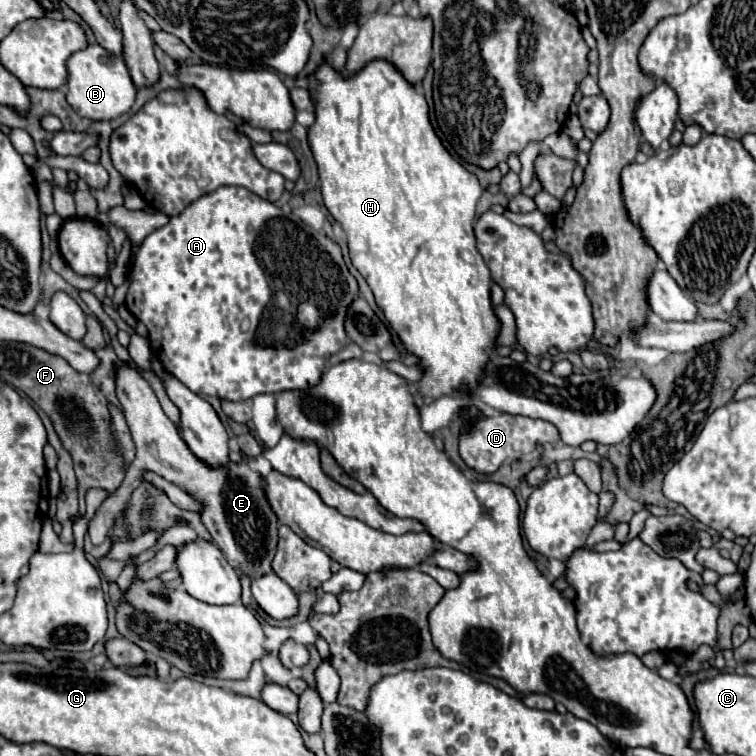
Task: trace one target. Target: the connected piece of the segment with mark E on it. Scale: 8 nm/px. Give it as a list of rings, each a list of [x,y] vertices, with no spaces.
[[[128,363],[114,367],[114,373],[116,373],[116,397],[124,409],[126,423],[132,431],[132,439],[136,445],[136,459],[126,471],[122,485],[98,507],[96,515],[88,523],[88,535],[92,543],[100,545],[106,539],[116,517],[126,507],[128,495],[138,487],[140,473],[154,471],[164,479],[168,479],[170,483],[184,487],[190,495],[196,495],[204,501],[206,505],[202,511],[204,525],[212,533],[216,545],[222,549],[226,559],[238,563],[242,573],[258,577],[272,571],[270,565],[272,565],[272,553],[276,551],[278,517],[272,513],[268,505],[262,477],[254,473],[246,461],[228,463],[220,469],[208,469],[208,465],[192,457],[192,451],[188,449],[188,445],[184,445],[182,437],[178,435],[178,429],[162,411],[160,401],[150,383]]]

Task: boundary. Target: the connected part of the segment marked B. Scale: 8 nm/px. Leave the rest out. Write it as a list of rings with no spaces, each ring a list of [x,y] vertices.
[[[90,45],[88,49],[74,53],[68,59],[68,73],[70,77],[66,83],[68,87],[66,97],[72,109],[76,109],[76,113],[80,113],[82,117],[88,117],[94,121],[110,121],[128,113],[130,107],[134,105],[136,87],[130,79],[124,59],[108,53],[100,45]]]

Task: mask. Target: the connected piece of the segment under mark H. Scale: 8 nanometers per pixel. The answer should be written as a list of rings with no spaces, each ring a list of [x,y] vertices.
[[[324,59],[306,79],[298,81],[298,85],[308,89],[310,97],[314,101],[316,121],[312,127],[308,127],[308,143],[310,143],[310,151],[314,155],[314,161],[318,165],[320,191],[324,197],[324,205],[332,213],[332,217],[342,223],[342,229],[346,233],[348,247],[350,247],[350,259],[352,259],[354,267],[364,275],[370,289],[374,291],[376,303],[384,311],[386,319],[390,321],[392,331],[396,331],[400,335],[406,349],[416,353],[422,359],[422,365],[426,367],[426,375],[422,377],[422,389],[418,391],[418,395],[422,397],[424,403],[430,403],[442,395],[460,395],[460,385],[468,385],[468,381],[476,381],[476,369],[480,369],[480,365],[484,365],[484,361],[488,361],[486,349],[494,345],[494,339],[500,329],[500,323],[492,311],[492,301],[490,301],[490,271],[488,271],[482,255],[476,249],[476,237],[472,231],[476,203],[484,191],[478,183],[478,177],[474,173],[470,173],[468,169],[464,169],[448,153],[448,149],[442,145],[440,137],[436,135],[436,131],[430,123],[430,109],[428,109],[424,95],[418,93],[418,87],[408,83],[404,79],[404,75],[390,61],[374,59],[374,61],[366,63],[354,75],[348,75],[348,73],[336,71],[330,65],[330,61]]]

